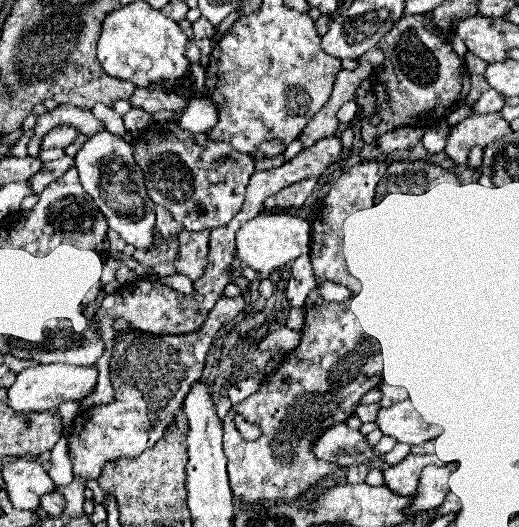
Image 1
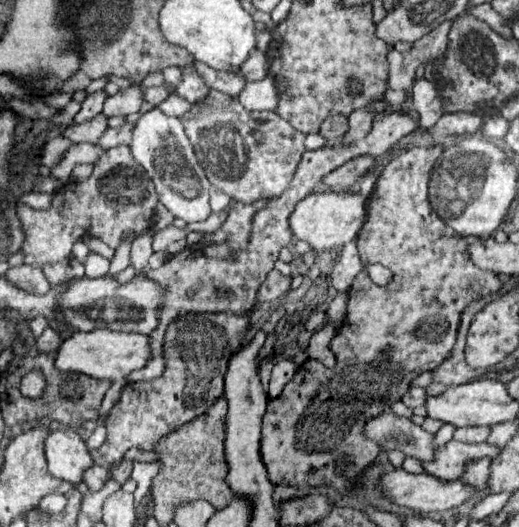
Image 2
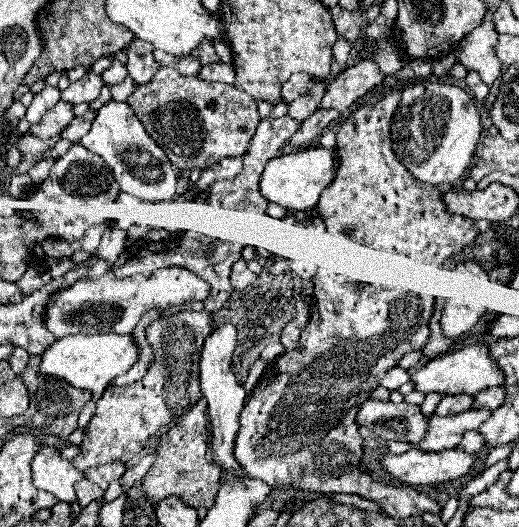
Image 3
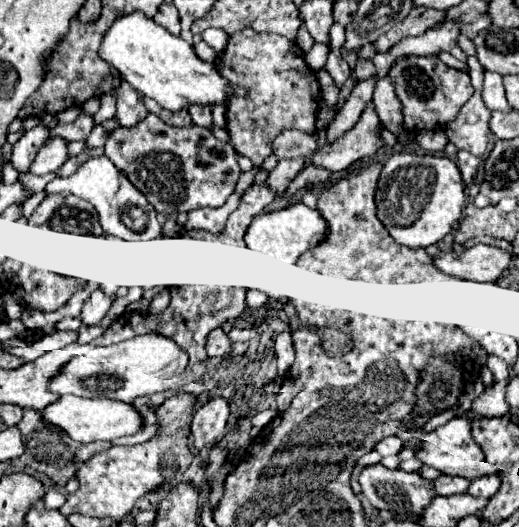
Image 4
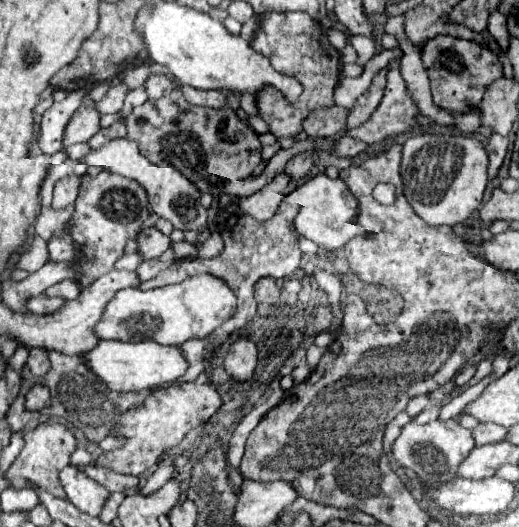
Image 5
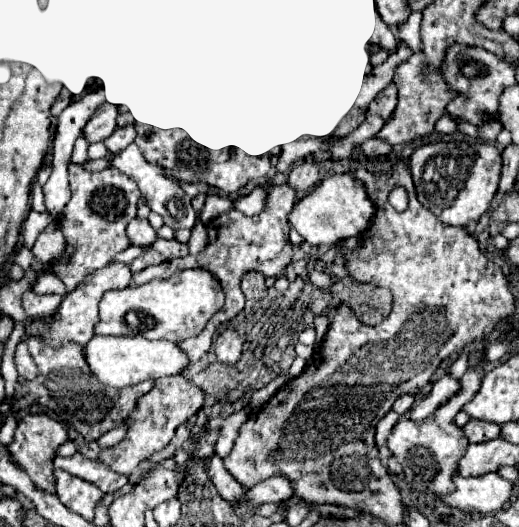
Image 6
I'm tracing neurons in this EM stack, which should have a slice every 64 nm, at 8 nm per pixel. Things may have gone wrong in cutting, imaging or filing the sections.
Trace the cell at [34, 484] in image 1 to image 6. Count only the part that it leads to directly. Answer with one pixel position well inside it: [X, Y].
[81, 497]

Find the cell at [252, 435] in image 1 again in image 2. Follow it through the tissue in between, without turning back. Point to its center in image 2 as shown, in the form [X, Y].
[283, 373]

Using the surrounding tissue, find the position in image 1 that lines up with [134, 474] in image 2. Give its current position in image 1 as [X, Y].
[98, 504]

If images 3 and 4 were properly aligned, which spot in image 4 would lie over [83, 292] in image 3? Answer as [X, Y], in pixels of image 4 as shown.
[76, 362]

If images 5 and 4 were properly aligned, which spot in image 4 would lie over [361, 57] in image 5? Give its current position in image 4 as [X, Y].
[336, 80]

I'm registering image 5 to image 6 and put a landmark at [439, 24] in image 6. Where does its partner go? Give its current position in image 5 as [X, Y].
[427, 21]

